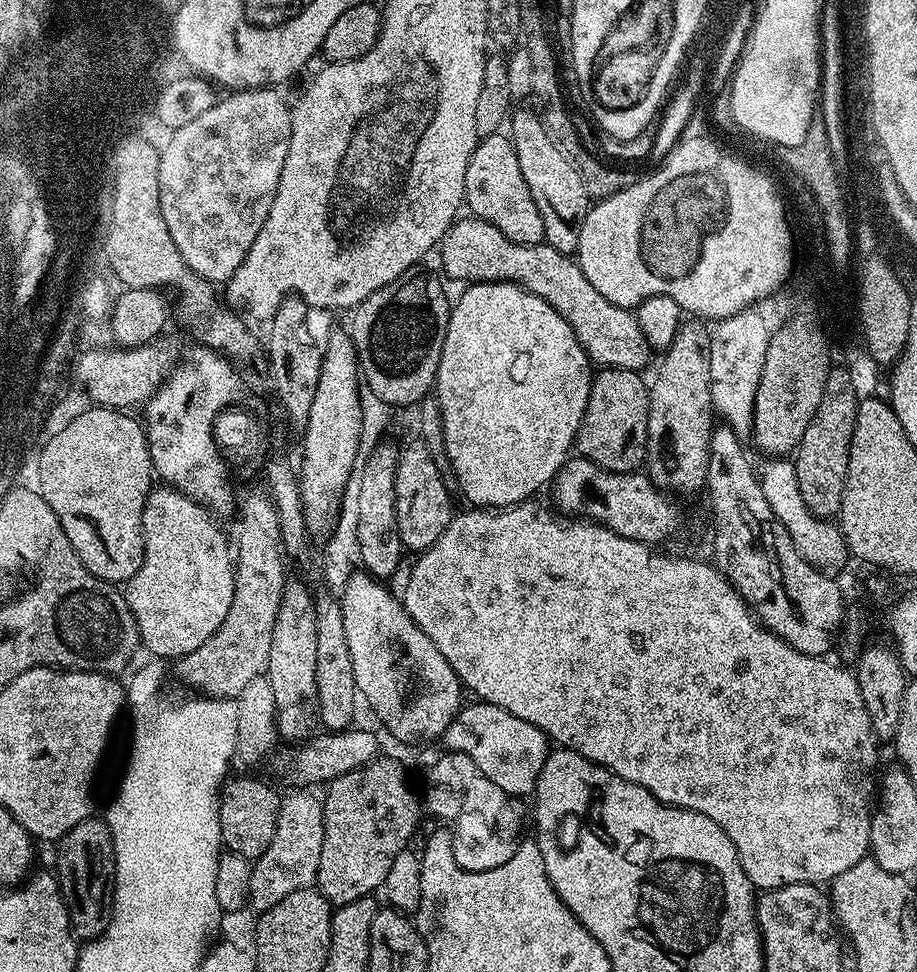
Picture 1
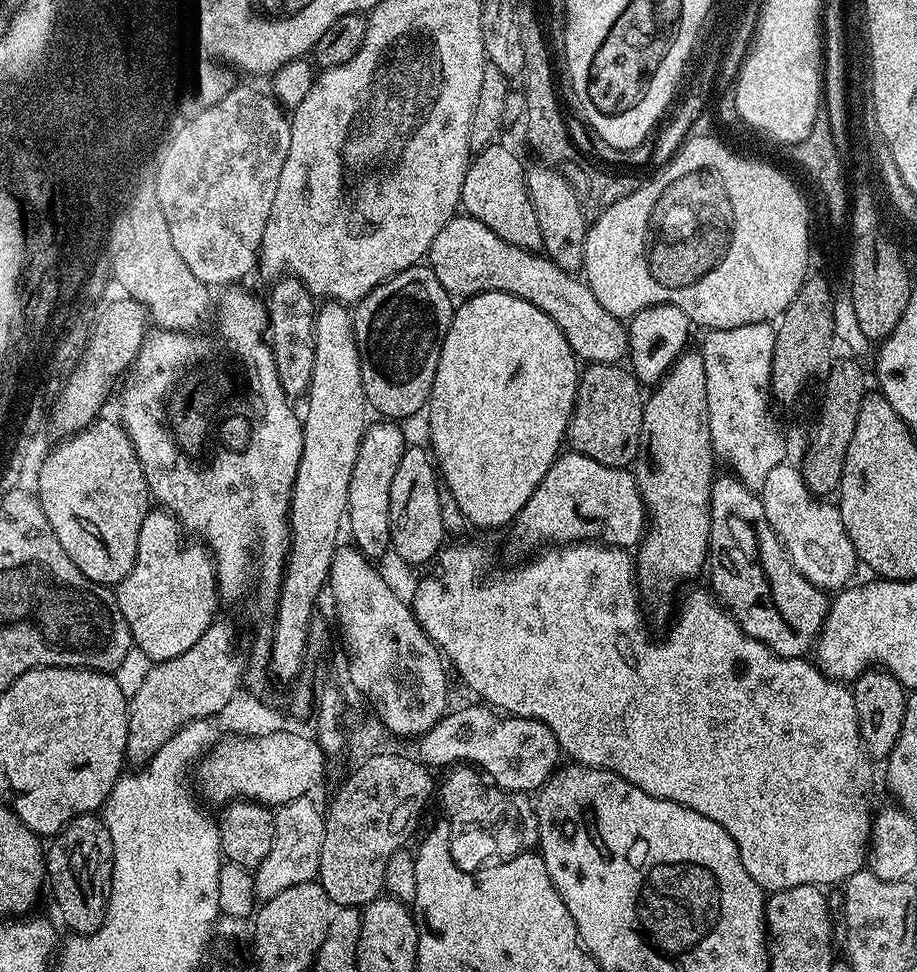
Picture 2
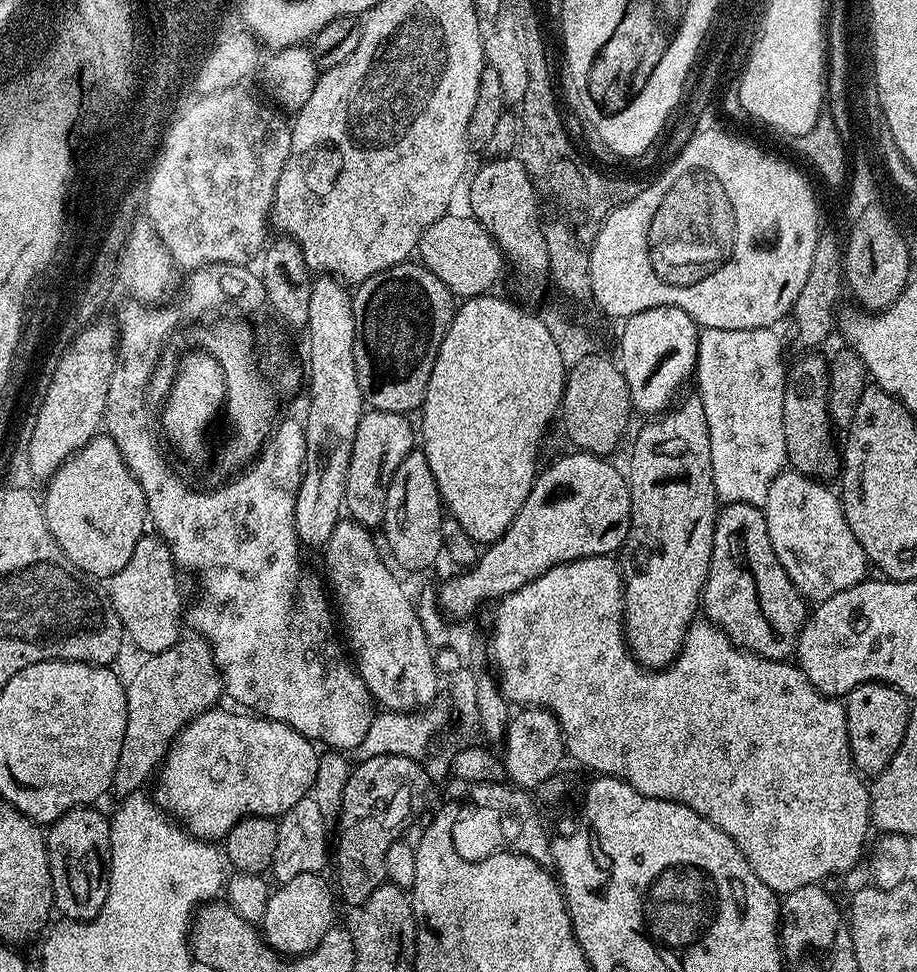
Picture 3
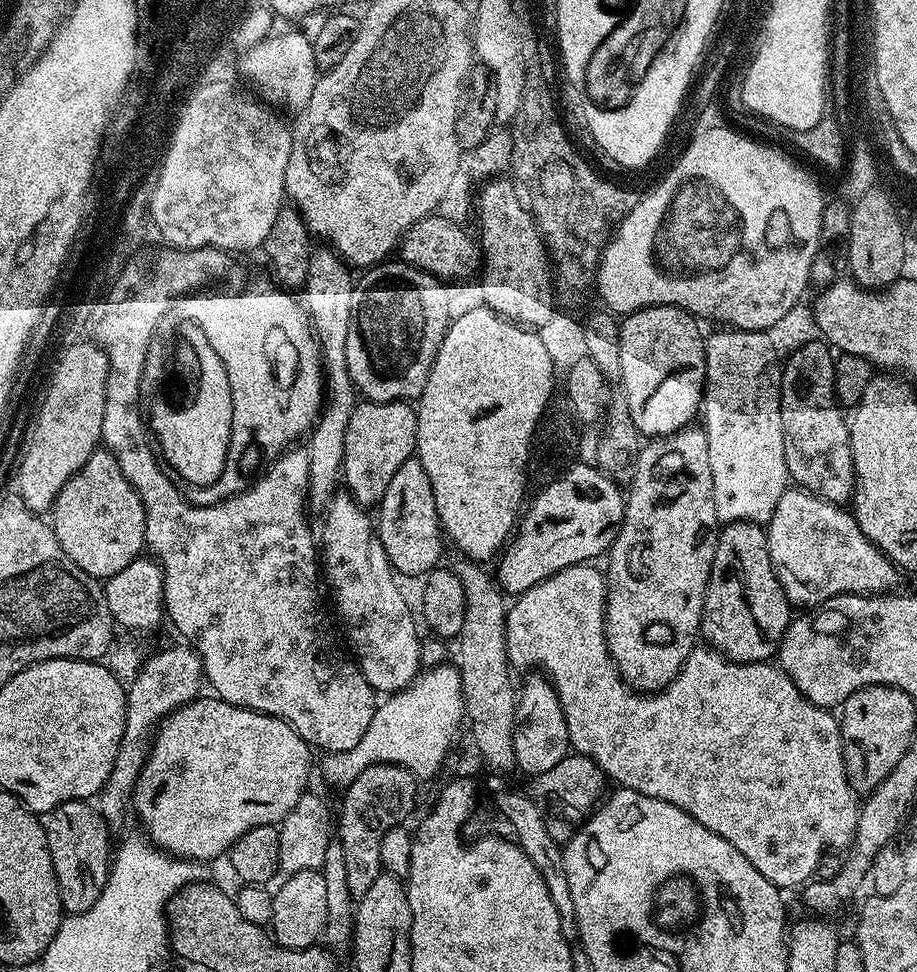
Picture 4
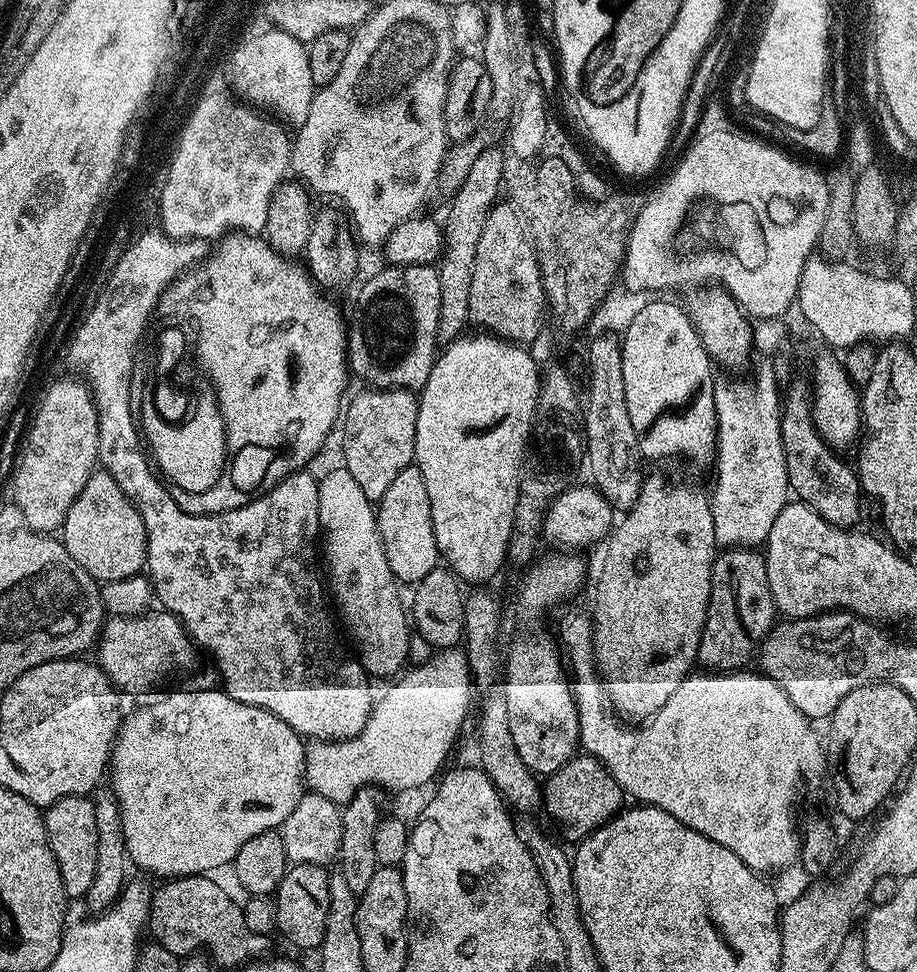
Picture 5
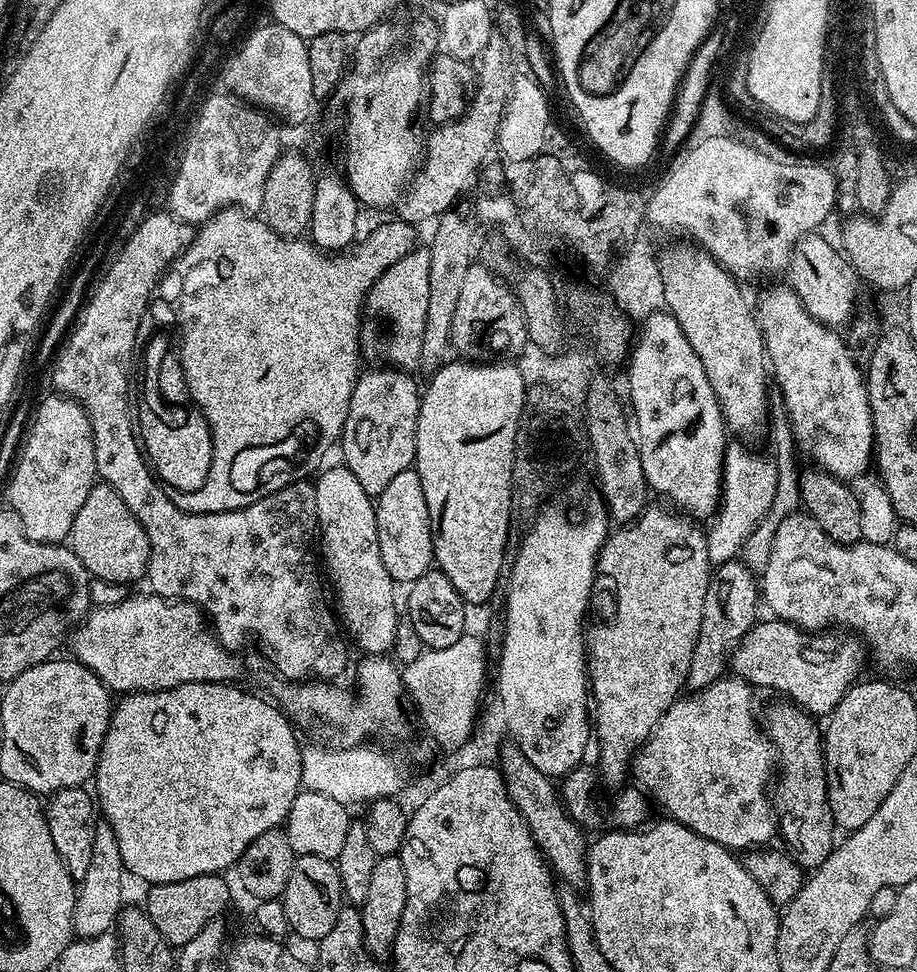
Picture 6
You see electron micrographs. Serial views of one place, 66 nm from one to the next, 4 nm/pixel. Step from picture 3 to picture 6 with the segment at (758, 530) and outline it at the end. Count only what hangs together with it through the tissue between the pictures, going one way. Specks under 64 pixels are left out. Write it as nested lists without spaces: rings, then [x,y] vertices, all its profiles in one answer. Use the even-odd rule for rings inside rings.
[[[736,558],[714,568],[706,590],[706,606],[702,606],[702,626],[694,658],[690,658],[687,687],[692,692],[701,692],[725,675],[738,642],[758,623],[756,607],[760,604],[760,592],[754,577],[753,570]]]

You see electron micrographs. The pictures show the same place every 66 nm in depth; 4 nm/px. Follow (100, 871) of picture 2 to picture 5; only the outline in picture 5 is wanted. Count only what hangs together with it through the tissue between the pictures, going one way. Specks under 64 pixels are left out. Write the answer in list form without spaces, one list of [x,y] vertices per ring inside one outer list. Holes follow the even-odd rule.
[[[67,796],[58,802],[47,805],[43,809],[43,813],[50,850],[54,850],[54,858],[58,862],[58,870],[62,874],[64,893],[70,898],[87,897],[90,886],[94,886],[94,874],[98,874],[98,822],[94,818],[92,800],[88,796]]]

